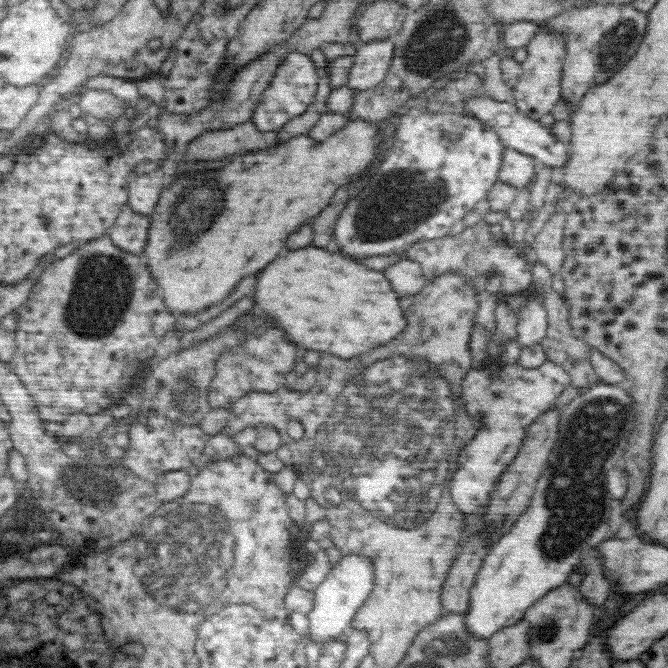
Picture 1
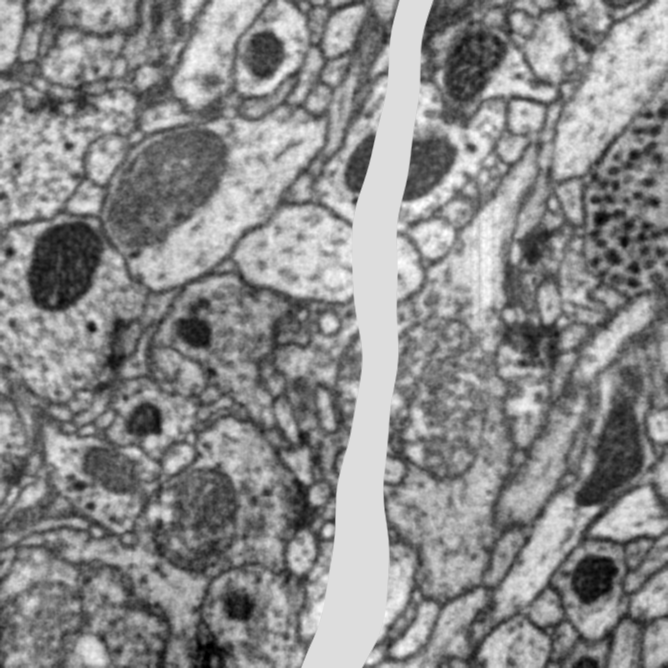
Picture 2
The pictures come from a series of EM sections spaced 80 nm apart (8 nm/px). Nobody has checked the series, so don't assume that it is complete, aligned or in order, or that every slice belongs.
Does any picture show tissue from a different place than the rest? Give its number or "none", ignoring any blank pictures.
none

